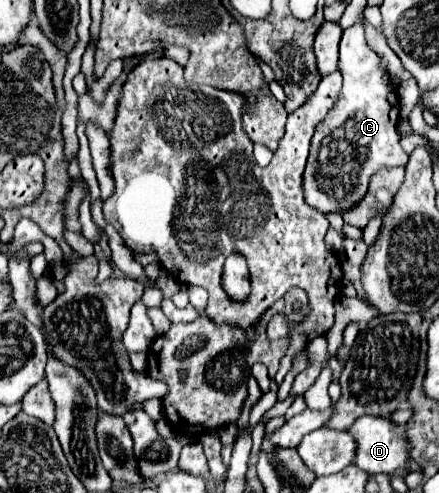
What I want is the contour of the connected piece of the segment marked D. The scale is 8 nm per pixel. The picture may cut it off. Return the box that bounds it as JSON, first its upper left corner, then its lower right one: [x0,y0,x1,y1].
[349,415,411,475]

